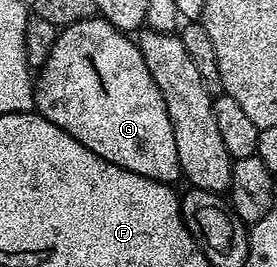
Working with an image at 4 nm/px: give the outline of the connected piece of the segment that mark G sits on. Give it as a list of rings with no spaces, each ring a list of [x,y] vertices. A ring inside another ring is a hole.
[[[98,16],[62,27],[53,44],[53,52],[49,52],[49,60],[38,71],[33,85],[35,110],[41,117],[69,132],[69,136],[85,144],[89,152],[97,152],[101,160],[109,160],[109,164],[117,164],[154,182],[175,184],[175,181],[180,181],[173,124],[169,120],[165,100],[161,100],[161,91],[157,84],[153,84],[149,68],[145,68],[145,56],[141,56],[138,41],[134,37]]]

